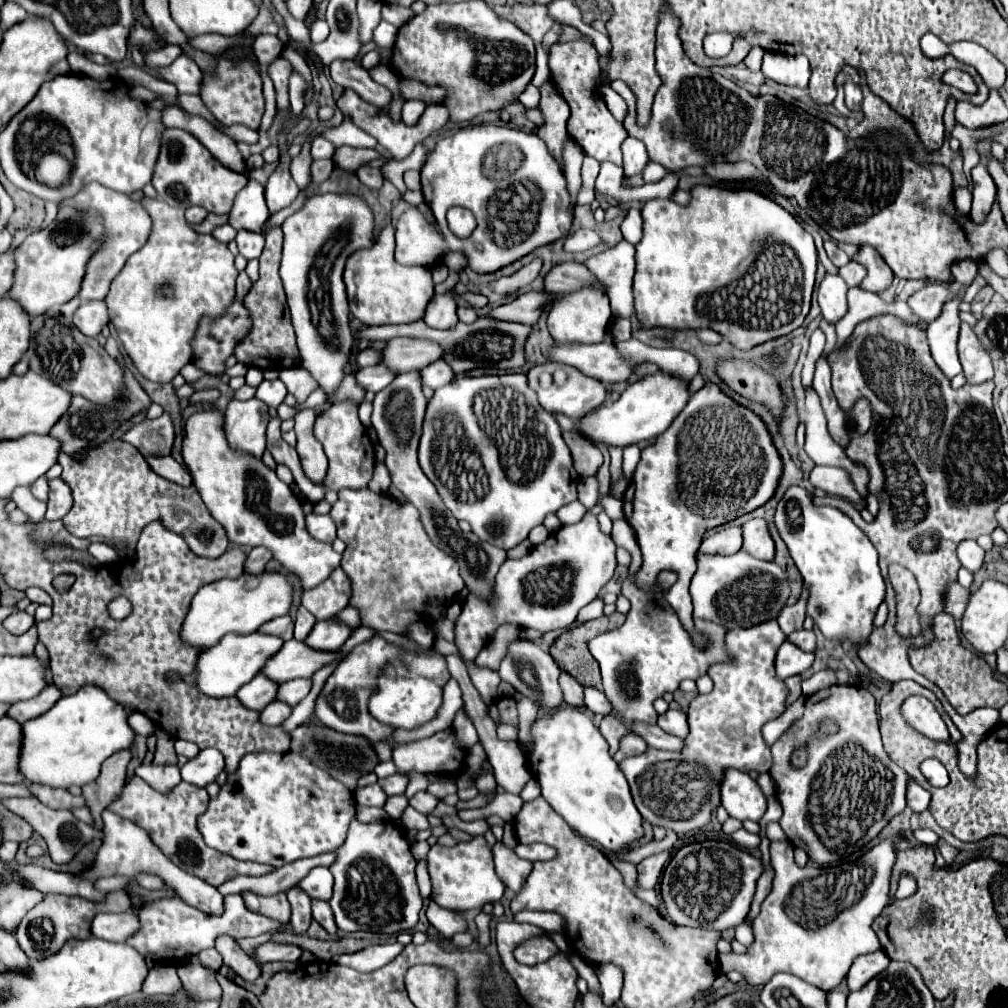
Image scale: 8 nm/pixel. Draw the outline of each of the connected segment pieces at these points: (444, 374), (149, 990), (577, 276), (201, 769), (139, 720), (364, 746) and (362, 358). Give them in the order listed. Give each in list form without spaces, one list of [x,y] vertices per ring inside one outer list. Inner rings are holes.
[[[438,359],[432,365],[426,365],[424,369],[420,369],[420,379],[422,379],[422,387],[438,389],[452,381],[452,369],[448,369],[448,365]]]
[[[162,965],[150,969],[146,981],[144,981],[144,993],[146,995],[172,995],[182,987],[180,977],[176,973],[176,967]]]
[[[576,261],[560,263],[560,265],[552,267],[544,275],[544,291],[546,293],[552,293],[552,295],[568,293],[572,289],[580,289],[582,285],[598,285],[598,287],[602,287],[594,279],[594,275],[584,265],[580,265]]]
[[[204,749],[194,759],[180,768],[181,778],[186,783],[206,787],[216,781],[218,773],[224,769],[224,757],[216,749]]]
[[[132,713],[128,715],[128,725],[134,729],[134,733],[140,733],[140,735],[152,735],[154,733],[154,723],[142,715],[142,713]]]
[[[310,717],[310,721],[298,725],[290,733],[290,753],[298,753],[298,755],[310,759],[316,767],[320,767],[322,771],[328,771],[336,781],[344,783],[350,791],[356,789],[360,775],[374,771],[374,767],[380,763],[378,755],[374,751],[374,745],[366,737],[334,731],[334,729],[322,725],[314,717]]]
[[[364,349],[356,355],[356,367],[368,367],[368,365],[376,365],[380,363],[380,351],[378,349]]]

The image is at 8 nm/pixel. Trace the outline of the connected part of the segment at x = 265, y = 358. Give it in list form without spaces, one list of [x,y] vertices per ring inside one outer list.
[[[270,229],[266,233],[266,245],[260,255],[260,279],[252,285],[250,293],[244,297],[244,305],[248,313],[252,315],[252,327],[244,335],[244,339],[236,345],[234,357],[238,363],[244,363],[246,367],[258,367],[258,369],[290,369],[292,365],[300,365],[300,353],[296,345],[296,335],[294,327],[290,321],[288,305],[286,305],[286,295],[284,287],[278,275],[280,267],[280,253],[282,253],[282,229]]]

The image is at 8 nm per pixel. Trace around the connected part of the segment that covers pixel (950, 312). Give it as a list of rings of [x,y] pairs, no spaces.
[[[964,289],[956,299],[944,305],[940,317],[932,321],[926,329],[932,359],[948,379],[962,373],[962,365],[956,353],[956,341],[958,341],[958,329],[960,329],[958,303],[962,301],[962,295],[964,295]]]

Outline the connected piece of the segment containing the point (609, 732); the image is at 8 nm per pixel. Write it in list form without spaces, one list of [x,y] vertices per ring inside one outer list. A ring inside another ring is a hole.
[[[614,521],[614,529],[612,529],[614,543],[628,549],[632,555],[630,577],[622,583],[622,595],[630,599],[632,609],[626,617],[626,623],[620,629],[602,633],[596,639],[592,639],[588,645],[590,653],[600,663],[604,693],[612,705],[612,711],[604,715],[604,719],[600,721],[600,733],[608,741],[612,755],[620,749],[622,737],[632,733],[628,725],[632,725],[634,721],[656,725],[658,713],[652,703],[658,697],[662,697],[668,691],[676,691],[680,681],[684,679],[698,679],[708,671],[708,665],[712,665],[712,661],[726,661],[724,627],[712,625],[708,621],[700,621],[700,625],[696,625],[696,631],[708,637],[708,645],[706,649],[696,647],[692,641],[692,635],[682,627],[678,615],[674,611],[668,611],[670,605],[666,601],[662,605],[660,599],[646,595],[646,591],[634,585],[634,573],[638,571],[642,561],[640,547],[634,533],[626,521]]]

